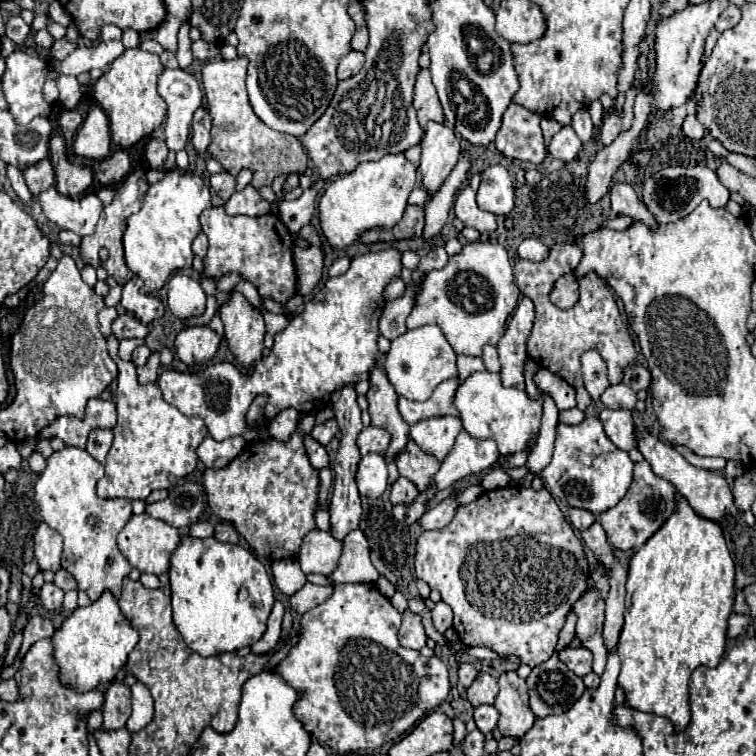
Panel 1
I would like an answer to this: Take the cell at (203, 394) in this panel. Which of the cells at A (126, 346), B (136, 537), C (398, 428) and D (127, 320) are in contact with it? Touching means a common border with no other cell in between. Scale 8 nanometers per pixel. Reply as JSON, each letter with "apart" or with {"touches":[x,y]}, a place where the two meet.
{"A":"apart","B":"apart","C":{"touches":[370,370]},"D":"apart"}

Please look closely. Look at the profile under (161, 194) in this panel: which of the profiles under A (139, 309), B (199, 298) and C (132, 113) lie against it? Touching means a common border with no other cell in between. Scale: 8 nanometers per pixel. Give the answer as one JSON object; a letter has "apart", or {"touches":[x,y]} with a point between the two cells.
{"A":{"touches":[142,285]},"B":{"touches":[173,274]},"C":"apart"}

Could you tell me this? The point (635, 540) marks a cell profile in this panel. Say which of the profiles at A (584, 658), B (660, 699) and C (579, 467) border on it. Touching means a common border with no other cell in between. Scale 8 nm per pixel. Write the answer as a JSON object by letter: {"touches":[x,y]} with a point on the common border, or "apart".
{"A":"apart","B":{"touches":[661,524]},"C":{"touches":[624,495]}}

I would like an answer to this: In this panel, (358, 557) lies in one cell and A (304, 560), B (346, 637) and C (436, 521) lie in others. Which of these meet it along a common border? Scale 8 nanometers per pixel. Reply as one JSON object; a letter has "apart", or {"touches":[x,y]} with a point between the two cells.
{"A":{"touches":[339,558]},"B":{"touches":[355,583]},"C":"apart"}

